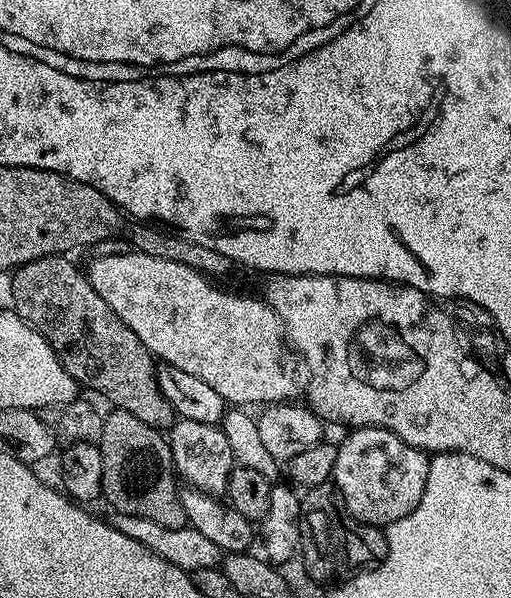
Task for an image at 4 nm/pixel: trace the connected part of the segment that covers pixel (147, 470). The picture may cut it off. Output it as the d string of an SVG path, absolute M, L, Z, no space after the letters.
M114 409L105 415L98 446L103 459L102 499L109 501L116 513L141 516L163 528L188 525L173 469L173 457L164 433L135 420L135 416L125 410Z

